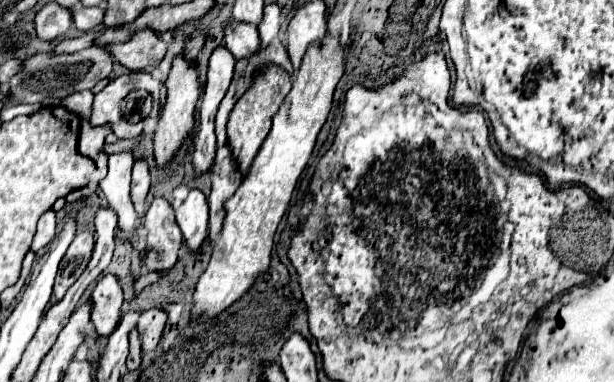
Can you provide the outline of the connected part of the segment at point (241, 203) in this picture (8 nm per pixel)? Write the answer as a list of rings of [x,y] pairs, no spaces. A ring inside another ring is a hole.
[[[327,32],[321,42],[317,40],[309,44],[299,70],[293,72],[293,88],[273,116],[273,128],[269,136],[259,148],[251,168],[243,176],[241,186],[225,202],[227,218],[223,222],[223,230],[215,240],[209,268],[201,276],[193,296],[193,316],[197,320],[213,318],[229,308],[253,286],[261,272],[267,272],[273,236],[289,208],[297,178],[311,156],[317,134],[329,116],[335,86],[345,72],[345,50],[347,48],[343,48],[339,40]]]

